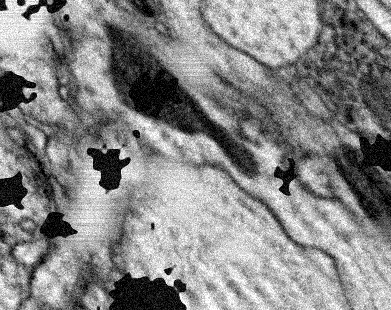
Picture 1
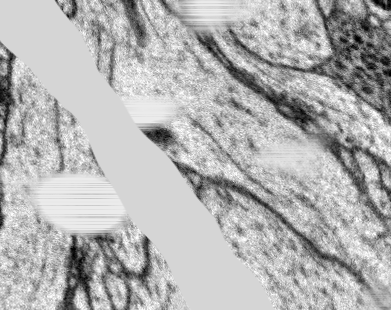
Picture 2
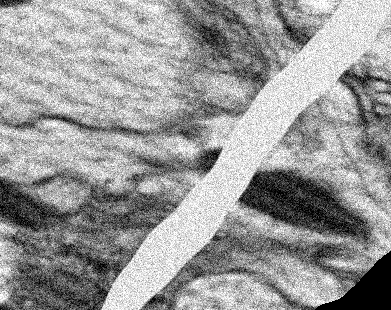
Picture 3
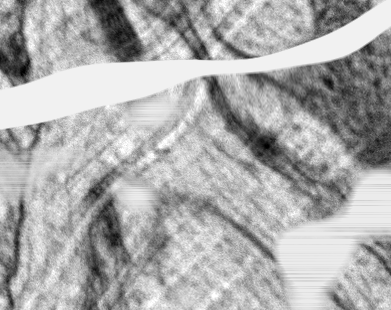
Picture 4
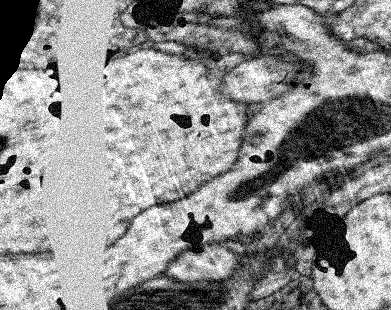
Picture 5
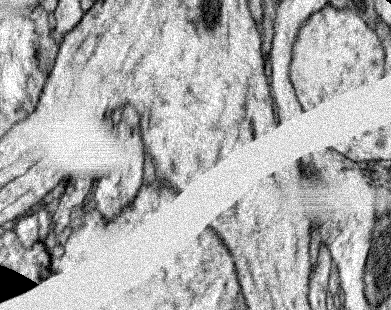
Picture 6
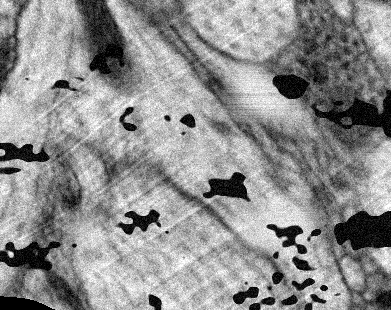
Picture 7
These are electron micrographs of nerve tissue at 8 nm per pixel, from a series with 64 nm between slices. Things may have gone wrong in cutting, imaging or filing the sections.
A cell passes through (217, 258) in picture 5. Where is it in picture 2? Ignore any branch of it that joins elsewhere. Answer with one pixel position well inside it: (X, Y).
(378, 197)

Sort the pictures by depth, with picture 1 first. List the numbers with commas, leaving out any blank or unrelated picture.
1, 5, 3, 7, 4, 6, 2

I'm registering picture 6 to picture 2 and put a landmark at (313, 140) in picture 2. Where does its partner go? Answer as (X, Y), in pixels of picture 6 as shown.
(304, 224)

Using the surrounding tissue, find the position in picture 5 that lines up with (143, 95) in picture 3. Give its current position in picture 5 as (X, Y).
(194, 141)

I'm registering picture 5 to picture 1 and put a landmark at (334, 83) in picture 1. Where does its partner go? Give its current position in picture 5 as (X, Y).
(290, 305)

